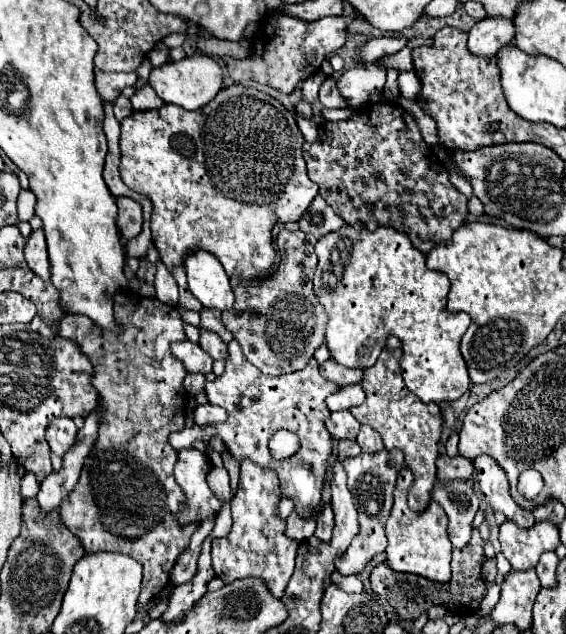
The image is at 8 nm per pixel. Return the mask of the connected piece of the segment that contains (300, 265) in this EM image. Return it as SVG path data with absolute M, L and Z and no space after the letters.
M281 231L277 245L281 247L279 265L265 279L253 285L235 285L233 311L223 311L223 323L239 341L245 357L267 375L283 375L303 369L317 347L325 343L325 309L313 295L313 273L317 267L317 255L313 245L317 237L303 231Z

